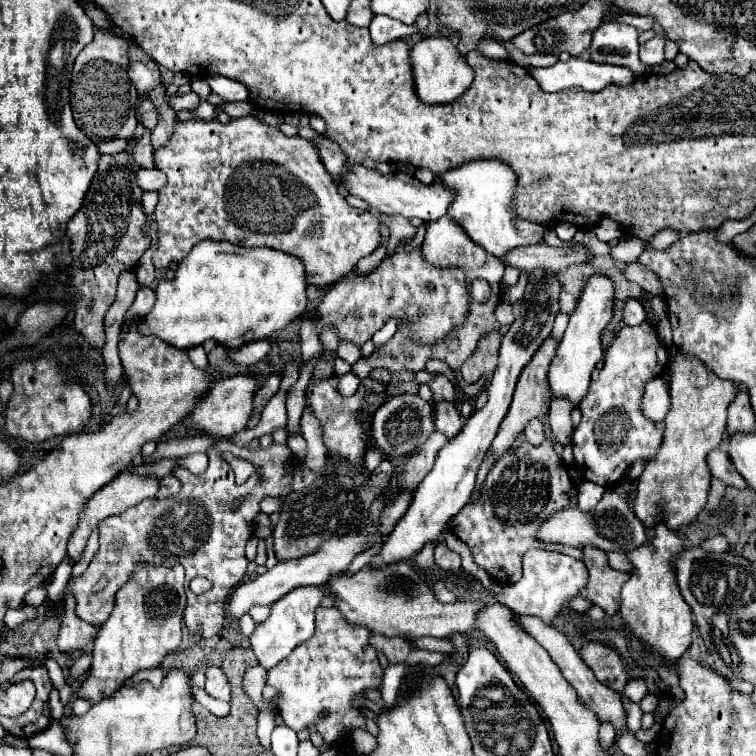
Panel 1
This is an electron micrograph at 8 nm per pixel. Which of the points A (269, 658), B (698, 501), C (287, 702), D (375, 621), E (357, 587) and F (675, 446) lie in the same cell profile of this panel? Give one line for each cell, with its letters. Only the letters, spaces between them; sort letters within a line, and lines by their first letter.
A
B F
C
D E

